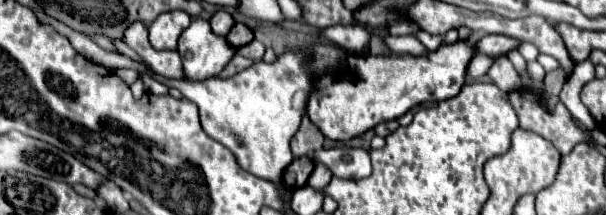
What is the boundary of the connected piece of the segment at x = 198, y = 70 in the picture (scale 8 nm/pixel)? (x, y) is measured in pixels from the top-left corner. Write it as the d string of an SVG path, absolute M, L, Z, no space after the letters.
M194 19L178 39L178 53L184 63L184 79L204 81L220 75L236 49L224 37L214 35L208 21Z

